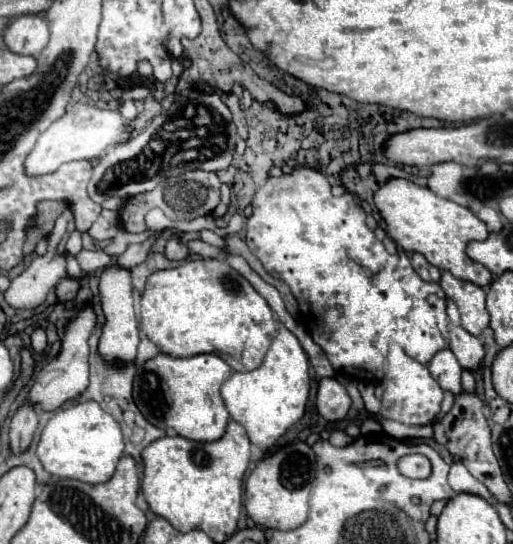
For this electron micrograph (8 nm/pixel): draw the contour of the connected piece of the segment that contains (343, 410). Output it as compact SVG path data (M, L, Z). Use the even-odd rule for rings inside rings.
M321 378L315 405L325 420L343 420L351 408L351 398L347 390L335 378Z

